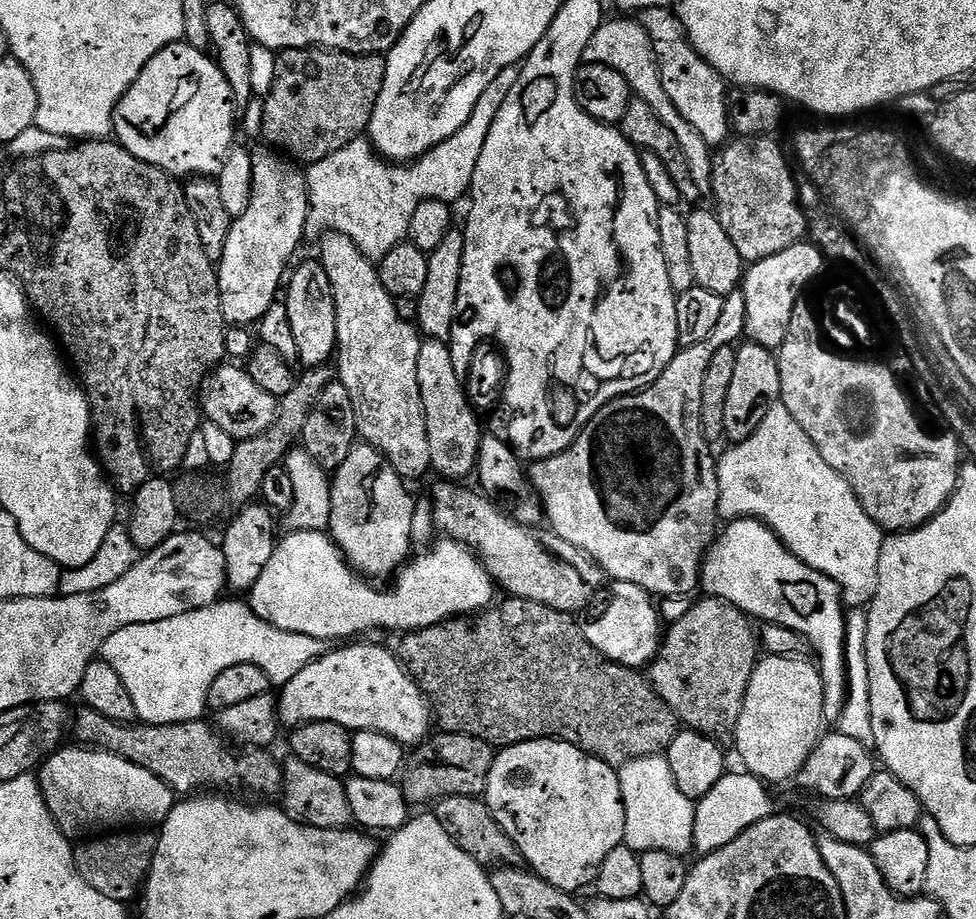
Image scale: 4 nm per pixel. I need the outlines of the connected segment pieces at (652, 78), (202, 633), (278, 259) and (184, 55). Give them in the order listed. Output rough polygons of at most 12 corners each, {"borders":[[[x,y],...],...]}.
{"borders":[[[636,18],[605,19],[583,63],[618,70],[635,99],[674,130],[700,193],[713,149],[662,86],[650,36]],[[221,599],[110,634],[145,724],[204,720],[222,670],[283,686],[330,651]],[[251,149],[246,214],[218,261],[222,314],[255,325],[306,240],[308,178]],[[166,46],[122,94],[115,139],[216,178],[238,105],[215,59]]]}

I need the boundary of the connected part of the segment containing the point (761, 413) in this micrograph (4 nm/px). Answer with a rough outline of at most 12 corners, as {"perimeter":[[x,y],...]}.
{"perimeter":[[736,348],[724,434],[740,444],[780,403],[773,349]]}

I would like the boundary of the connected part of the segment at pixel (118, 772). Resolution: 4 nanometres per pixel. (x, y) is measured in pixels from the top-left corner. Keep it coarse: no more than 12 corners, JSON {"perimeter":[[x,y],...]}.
{"perimeter":[[98,748],[38,772],[65,837],[163,825],[162,778]]}

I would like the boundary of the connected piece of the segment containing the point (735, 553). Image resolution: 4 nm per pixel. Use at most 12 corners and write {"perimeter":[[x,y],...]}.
{"perimeter":[[733,520],[703,595],[816,651],[825,721],[848,698],[844,593],[763,520]]}

